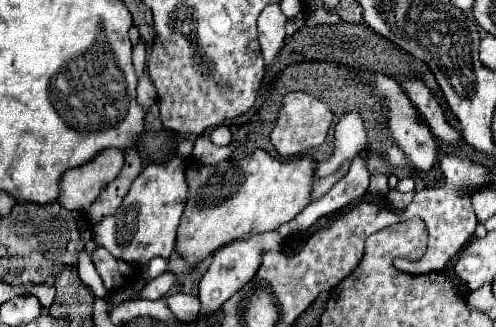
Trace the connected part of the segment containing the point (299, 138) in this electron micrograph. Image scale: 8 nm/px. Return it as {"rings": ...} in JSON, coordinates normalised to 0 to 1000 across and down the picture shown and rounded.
{"rings":[[[607,278],[579,284],[575,303],[571,303],[563,370],[558,370],[558,382],[546,407],[546,437],[554,443],[563,474],[575,480],[575,486],[607,474],[619,456],[639,450],[655,431],[655,413],[659,413],[659,394],[663,394],[667,370],[671,370],[671,346],[667,346],[667,333],[659,327],[655,309],[647,309],[639,297],[627,297],[619,284],[607,284]]]}

